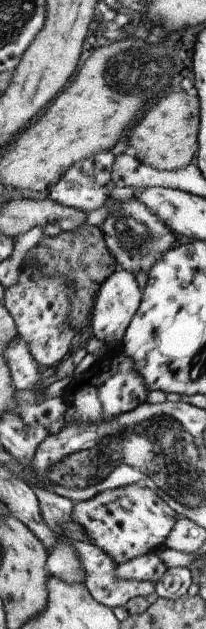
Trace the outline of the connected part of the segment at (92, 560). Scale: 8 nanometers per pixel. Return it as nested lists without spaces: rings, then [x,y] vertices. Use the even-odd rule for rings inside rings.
[[[71,540],[68,545],[77,556],[77,560],[82,570],[82,584],[91,594],[91,597],[102,603],[105,607],[113,609],[113,607],[124,606],[125,602],[132,597],[144,597],[154,591],[154,584],[151,580],[118,580],[114,576],[114,567],[116,566],[112,559],[106,553],[103,553],[97,546],[89,543],[89,541]]]

